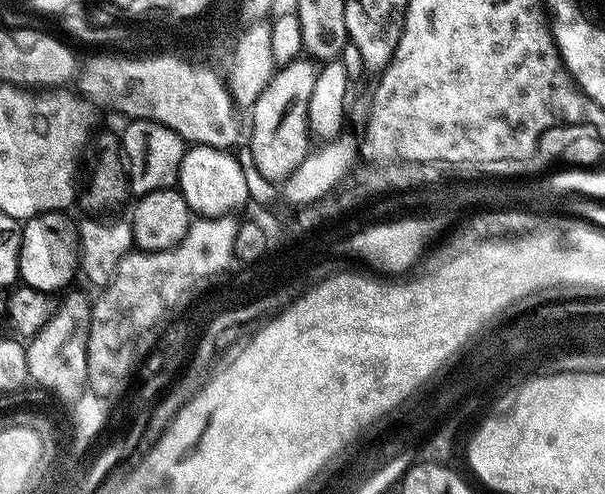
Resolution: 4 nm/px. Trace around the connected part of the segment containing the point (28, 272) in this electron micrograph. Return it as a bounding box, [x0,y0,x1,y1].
[18,211,80,293]

